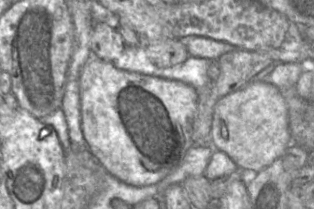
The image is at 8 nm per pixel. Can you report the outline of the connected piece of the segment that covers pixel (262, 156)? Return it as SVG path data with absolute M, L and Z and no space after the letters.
M250 81L218 100L211 128L212 147L226 153L239 169L259 172L291 144L288 109L280 90L264 81Z

